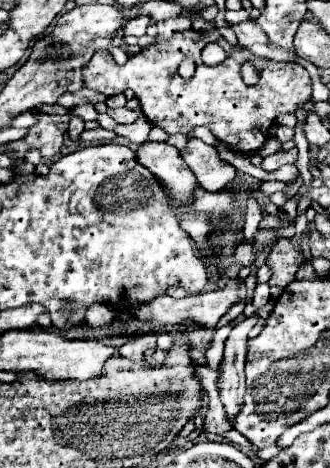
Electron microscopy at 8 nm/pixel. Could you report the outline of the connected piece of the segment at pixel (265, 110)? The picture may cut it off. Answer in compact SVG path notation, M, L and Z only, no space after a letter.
M154 42L142 48L138 54L130 56L124 66L118 66L110 52L96 52L90 64L84 68L84 86L98 90L106 96L120 94L124 88L132 88L136 98L140 100L140 108L144 116L154 124L164 128L168 134L182 132L190 136L194 126L206 126L212 134L232 146L236 152L256 152L264 140L268 138L268 128L280 114L296 112L302 108L310 94L312 82L304 66L294 62L275 62L268 60L266 68L258 68L260 80L254 86L244 84L240 66L250 62L256 68L260 62L250 52L230 50L228 58L216 68L200 68L200 60L196 60L196 74L190 80L184 80L178 74L180 54L170 52L170 42Z

